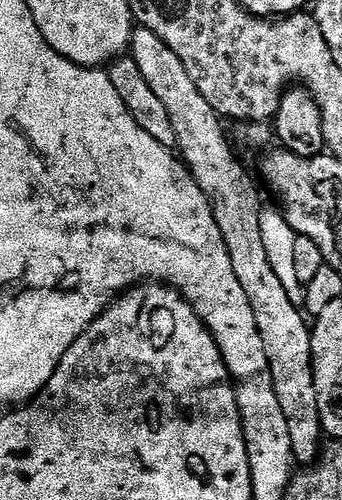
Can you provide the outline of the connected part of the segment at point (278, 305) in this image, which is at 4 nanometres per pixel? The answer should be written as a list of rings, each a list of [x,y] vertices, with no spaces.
[[[144,28],[134,29],[131,56],[135,64],[139,64],[139,72],[143,72],[155,96],[163,100],[167,116],[171,116],[179,157],[188,166],[189,174],[197,181],[199,188],[203,188],[209,197],[215,224],[219,224],[219,232],[223,232],[223,240],[231,256],[231,268],[235,268],[235,280],[239,280],[243,292],[247,292],[247,300],[251,300],[251,312],[255,312],[255,324],[259,324],[259,336],[263,336],[263,352],[267,352],[275,396],[279,396],[279,408],[283,408],[283,416],[287,416],[293,458],[301,461],[301,464],[312,464],[323,450],[323,431],[313,375],[313,335],[302,307],[291,304],[287,288],[283,288],[279,276],[275,276],[271,260],[267,260],[263,232],[259,232],[263,203],[257,195],[258,183],[255,178],[253,183],[252,176],[237,159],[221,127],[221,115],[211,108],[211,104],[207,104],[207,100],[203,100],[203,92],[199,92],[199,88],[195,88],[195,80],[187,76],[183,60],[179,60],[179,56],[175,56],[175,52],[171,52],[171,48],[167,48],[167,44],[155,36],[155,32]]]

